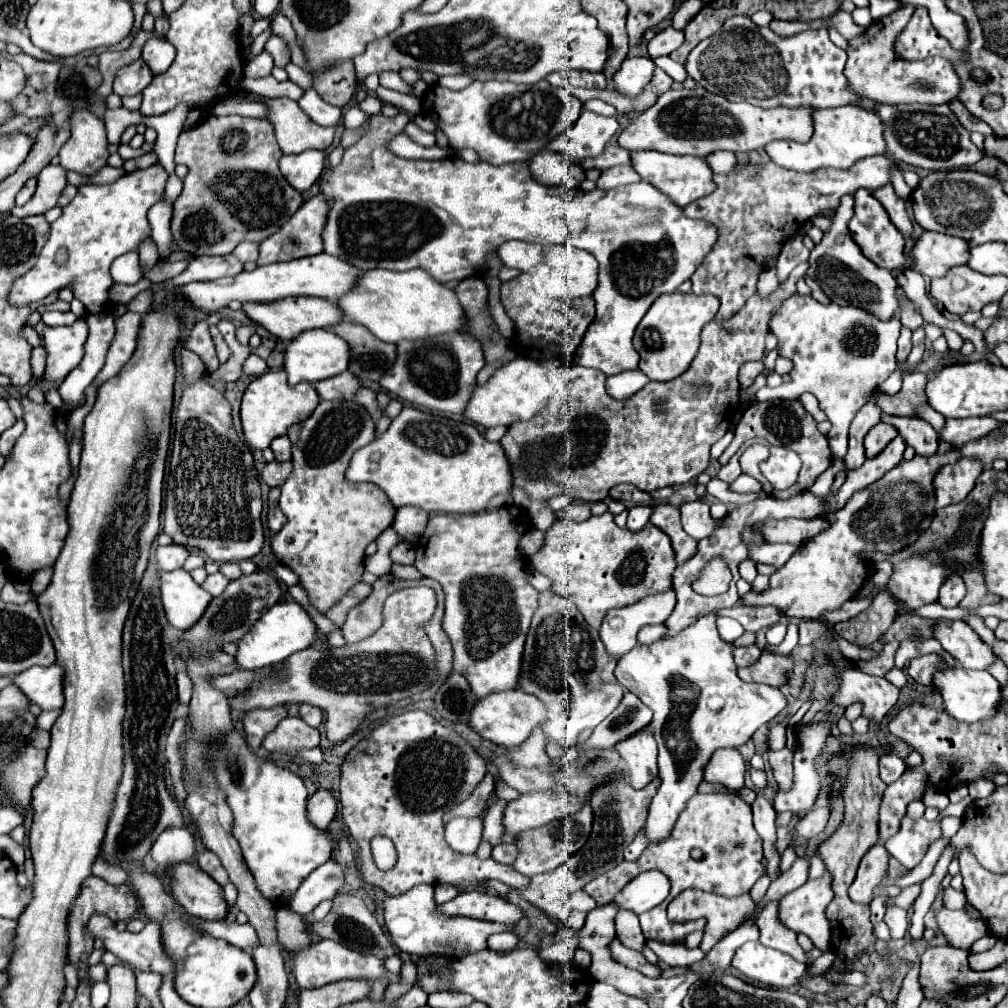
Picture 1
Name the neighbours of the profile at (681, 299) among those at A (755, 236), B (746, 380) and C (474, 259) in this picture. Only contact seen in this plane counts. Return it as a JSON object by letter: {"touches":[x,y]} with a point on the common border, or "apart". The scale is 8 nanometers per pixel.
{"A":{"touches":[714,296]},"B":"apart","C":{"touches":[640,321]}}

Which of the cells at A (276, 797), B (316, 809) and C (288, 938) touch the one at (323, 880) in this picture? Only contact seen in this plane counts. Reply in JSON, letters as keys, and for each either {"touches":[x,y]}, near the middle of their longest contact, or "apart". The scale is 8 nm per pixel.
{"A":{"touches":[305,878]},"B":"apart","C":{"touches":[294,912]}}

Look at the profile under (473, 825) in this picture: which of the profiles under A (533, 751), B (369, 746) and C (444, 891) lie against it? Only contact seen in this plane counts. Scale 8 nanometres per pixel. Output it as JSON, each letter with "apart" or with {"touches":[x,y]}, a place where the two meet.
{"A":"apart","B":{"touches":[450,846]},"C":"apart"}

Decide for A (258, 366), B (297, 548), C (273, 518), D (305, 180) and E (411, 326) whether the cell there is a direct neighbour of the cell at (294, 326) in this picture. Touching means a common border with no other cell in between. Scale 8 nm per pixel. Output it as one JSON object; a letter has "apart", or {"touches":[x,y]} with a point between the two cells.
{"A":"apart","B":"apart","C":"apart","D":"apart","E":{"touches":[340,310]}}

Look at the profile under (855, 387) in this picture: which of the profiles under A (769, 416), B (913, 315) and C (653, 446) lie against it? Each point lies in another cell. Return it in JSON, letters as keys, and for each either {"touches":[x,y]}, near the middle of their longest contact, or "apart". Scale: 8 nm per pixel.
{"A":{"touches":[776,401]},"B":{"touches":[899,320]},"C":{"touches":[776,311]}}

